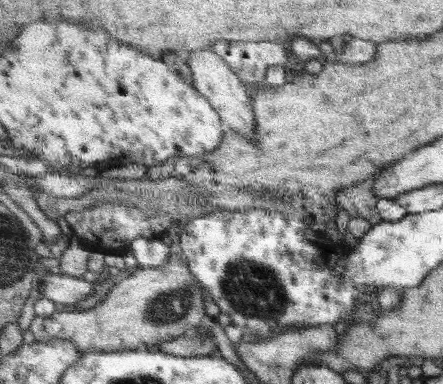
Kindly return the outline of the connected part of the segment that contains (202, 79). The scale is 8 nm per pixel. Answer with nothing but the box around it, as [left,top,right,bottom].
[187,50,256,140]

